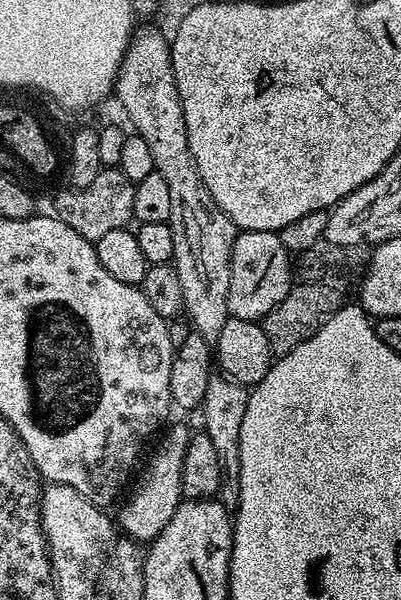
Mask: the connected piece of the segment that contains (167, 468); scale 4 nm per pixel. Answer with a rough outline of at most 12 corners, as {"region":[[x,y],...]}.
{"region":[[177,424],[157,444],[122,532],[151,542],[182,502],[191,428]]}

